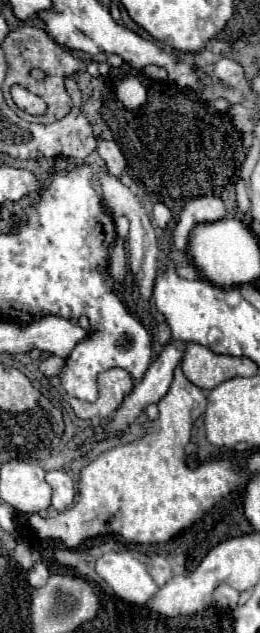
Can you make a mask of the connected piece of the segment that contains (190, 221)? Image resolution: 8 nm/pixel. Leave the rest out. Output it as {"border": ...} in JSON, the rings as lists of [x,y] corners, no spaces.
{"border":[[[199,196],[189,200],[177,220],[175,232],[173,232],[173,246],[181,252],[187,250],[187,242],[189,242],[189,234],[191,230],[201,224],[201,222],[215,222],[221,220],[227,214],[225,204],[221,198],[215,196]]]}

